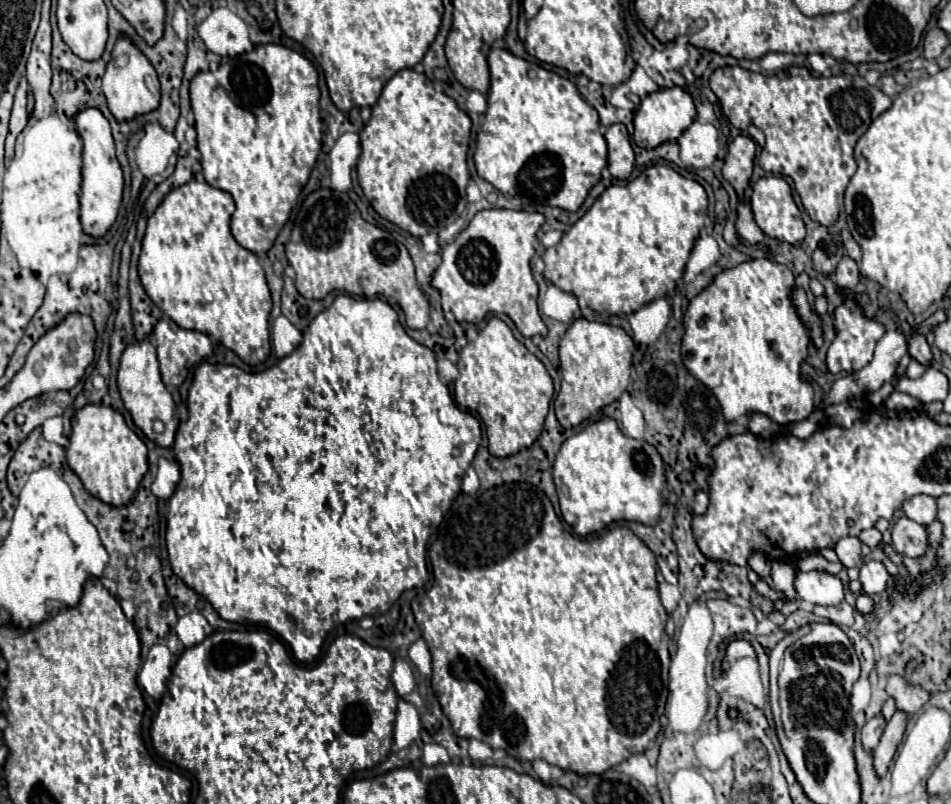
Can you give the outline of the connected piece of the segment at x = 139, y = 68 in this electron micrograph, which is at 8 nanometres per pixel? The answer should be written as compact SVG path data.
M120 37L114 45L112 59L102 77L102 91L106 95L108 109L116 117L116 121L128 121L138 115L150 113L158 107L158 101L160 101L158 75L154 73L154 67L150 65L150 61L126 37Z

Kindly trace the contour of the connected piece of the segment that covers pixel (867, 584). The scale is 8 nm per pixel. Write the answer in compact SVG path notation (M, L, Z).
M870 559L860 567L860 583L864 587L864 593L880 595L888 589L888 581L890 581L890 575L880 561Z

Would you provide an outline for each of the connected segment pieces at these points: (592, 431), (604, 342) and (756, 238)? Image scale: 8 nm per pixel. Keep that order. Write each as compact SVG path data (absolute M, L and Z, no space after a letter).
M610 417L588 425L562 443L554 461L554 483L562 517L580 537L616 521L656 525L660 509L666 503L666 473L660 455L646 441L626 437Z
M584 317L576 319L560 341L562 389L554 401L558 423L564 429L572 429L588 417L596 415L602 407L620 399L620 395L628 389L630 383L632 355L634 341L624 329L588 321Z
M746 205L738 207L738 221L736 221L736 229L738 235L748 241L750 245L758 245L760 241L764 241L764 233L758 229L758 225L752 219L752 211Z

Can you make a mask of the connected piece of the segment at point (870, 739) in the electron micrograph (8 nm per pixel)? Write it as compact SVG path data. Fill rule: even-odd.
M876 715L876 717L868 719L864 729L862 729L862 745L866 749L874 749L880 741L880 735L882 735L884 727L886 727L886 719L882 715Z

